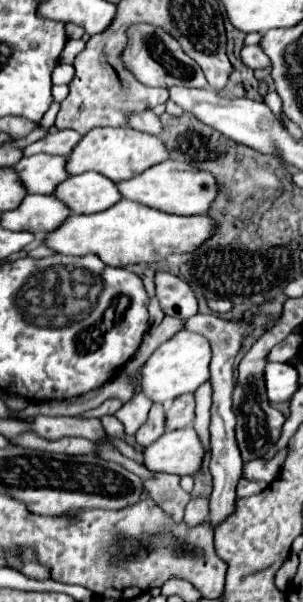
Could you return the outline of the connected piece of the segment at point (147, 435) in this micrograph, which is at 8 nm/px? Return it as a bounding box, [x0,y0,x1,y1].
[136,404,166,448]

